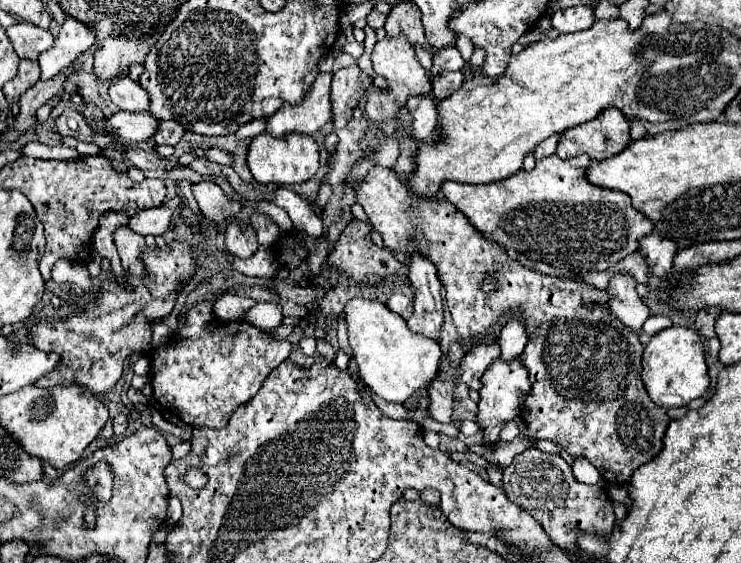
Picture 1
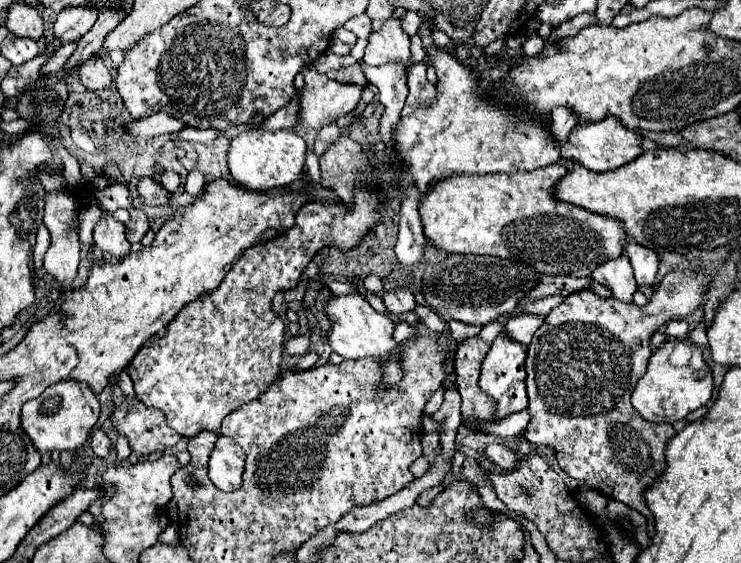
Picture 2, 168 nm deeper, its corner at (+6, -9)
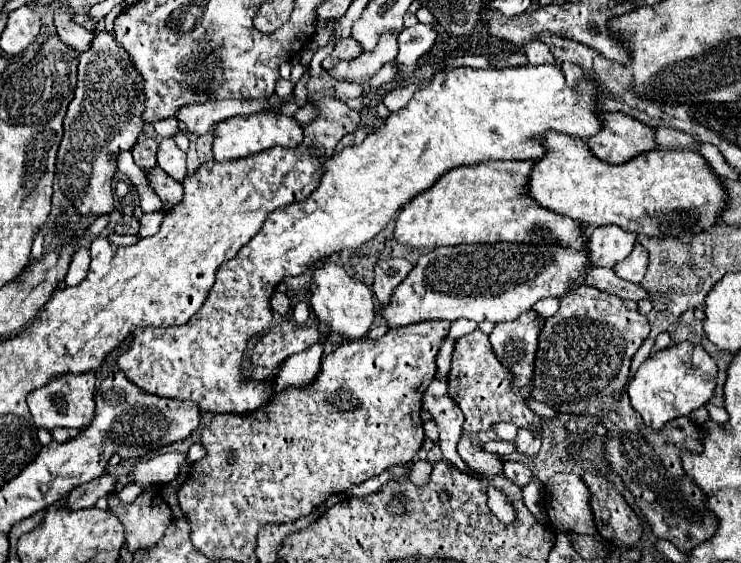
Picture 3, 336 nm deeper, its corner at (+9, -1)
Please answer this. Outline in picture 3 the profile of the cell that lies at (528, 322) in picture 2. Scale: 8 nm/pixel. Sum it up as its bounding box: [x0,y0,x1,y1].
[533,299,559,323]

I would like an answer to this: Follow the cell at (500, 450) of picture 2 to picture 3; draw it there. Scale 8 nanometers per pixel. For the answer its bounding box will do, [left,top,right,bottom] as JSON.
[503,459,531,487]

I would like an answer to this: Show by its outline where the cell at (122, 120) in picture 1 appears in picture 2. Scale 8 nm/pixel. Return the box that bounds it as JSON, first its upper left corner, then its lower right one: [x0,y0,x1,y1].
[126,113,186,137]

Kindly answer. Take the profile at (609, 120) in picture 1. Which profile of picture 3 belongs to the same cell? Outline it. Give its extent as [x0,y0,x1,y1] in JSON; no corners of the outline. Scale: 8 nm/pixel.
[587,113,655,163]

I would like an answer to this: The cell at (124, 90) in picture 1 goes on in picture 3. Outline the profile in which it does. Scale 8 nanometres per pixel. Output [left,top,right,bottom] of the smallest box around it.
[55,9,93,53]

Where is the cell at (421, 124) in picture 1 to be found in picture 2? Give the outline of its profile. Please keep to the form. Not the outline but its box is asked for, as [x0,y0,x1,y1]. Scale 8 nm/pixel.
[402,63,434,117]

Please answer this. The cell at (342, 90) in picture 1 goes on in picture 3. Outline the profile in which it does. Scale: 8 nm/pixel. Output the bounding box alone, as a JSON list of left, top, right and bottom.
[321,37,363,69]

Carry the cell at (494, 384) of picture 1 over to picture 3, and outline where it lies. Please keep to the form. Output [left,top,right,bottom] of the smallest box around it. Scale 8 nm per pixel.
[489,311,541,389]

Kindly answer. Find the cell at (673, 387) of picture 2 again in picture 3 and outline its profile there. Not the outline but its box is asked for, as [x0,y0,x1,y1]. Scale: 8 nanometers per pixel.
[627,341,717,429]

